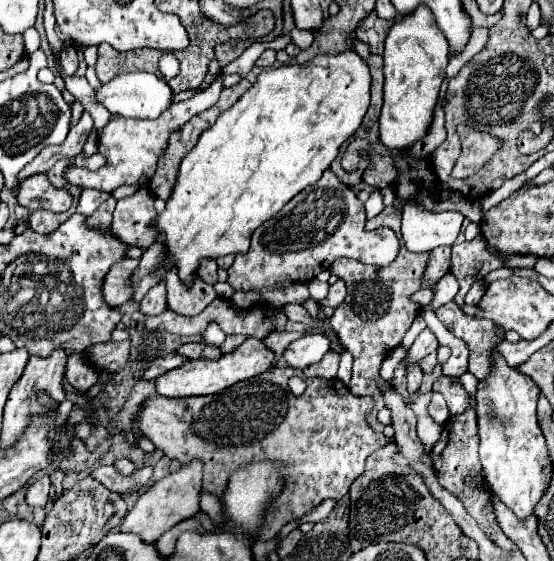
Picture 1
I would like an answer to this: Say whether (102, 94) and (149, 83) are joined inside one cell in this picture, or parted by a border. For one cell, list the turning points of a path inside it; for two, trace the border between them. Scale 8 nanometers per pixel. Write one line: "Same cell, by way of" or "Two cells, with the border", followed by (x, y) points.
Same cell, by way of (126, 87)

